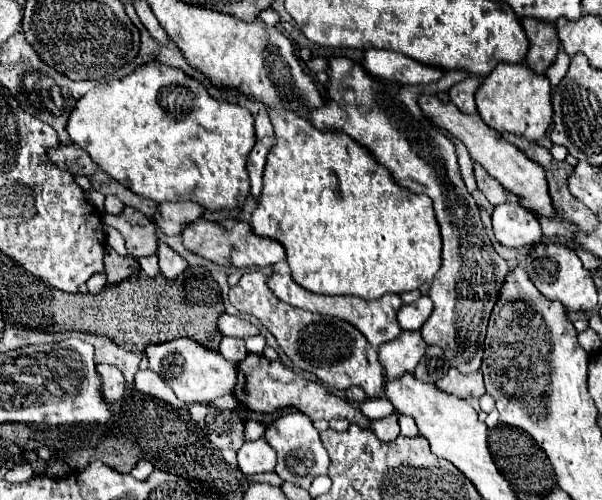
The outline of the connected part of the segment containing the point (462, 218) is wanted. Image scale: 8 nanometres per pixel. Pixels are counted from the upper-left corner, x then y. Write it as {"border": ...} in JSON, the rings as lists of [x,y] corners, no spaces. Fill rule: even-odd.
{"border":[[[336,56],[330,60],[330,68],[328,68],[328,84],[326,84],[326,104],[314,112],[310,112],[310,120],[318,130],[334,130],[334,132],[342,132],[348,134],[352,140],[356,140],[362,148],[366,148],[378,164],[382,164],[390,176],[394,178],[394,182],[410,192],[416,194],[426,194],[432,200],[434,206],[434,214],[436,220],[440,224],[440,232],[442,232],[442,268],[438,270],[438,274],[434,276],[432,284],[430,284],[430,292],[428,296],[434,302],[434,310],[430,314],[430,318],[424,322],[424,326],[420,328],[422,340],[430,346],[440,346],[446,354],[446,360],[452,368],[460,370],[462,374],[470,374],[480,370],[480,362],[482,362],[482,352],[484,352],[484,336],[486,336],[486,326],[490,320],[490,312],[498,300],[498,288],[502,286],[502,280],[508,272],[508,264],[504,258],[500,258],[492,246],[492,242],[488,240],[482,220],[478,216],[478,206],[476,200],[472,198],[472,194],[466,190],[460,170],[458,170],[458,162],[456,162],[456,148],[454,144],[440,132],[436,132],[432,128],[432,124],[424,118],[420,106],[418,106],[418,98],[422,94],[430,94],[430,88],[422,88],[422,86],[404,86],[398,88],[396,84],[382,84],[378,80],[374,80],[372,76],[368,76],[364,72],[364,68],[344,56]],[[354,94],[354,102],[348,102],[346,96]]]}

